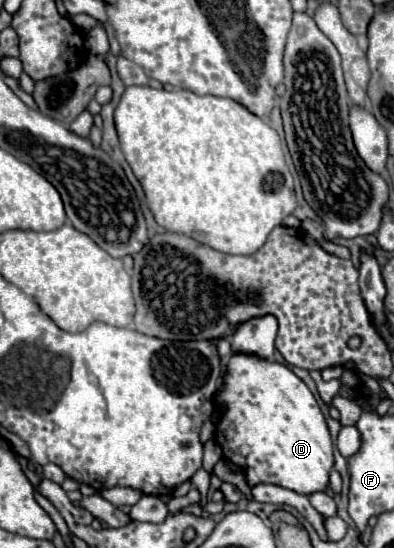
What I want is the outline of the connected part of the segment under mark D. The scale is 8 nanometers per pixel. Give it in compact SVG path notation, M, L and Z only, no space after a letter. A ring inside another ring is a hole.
M233 353L229 357L225 377L219 383L215 401L223 409L215 439L221 443L223 455L241 467L249 487L269 483L303 495L311 495L327 487L329 471L333 469L333 441L313 393L293 371L289 371L289 367L261 359L253 353Z

